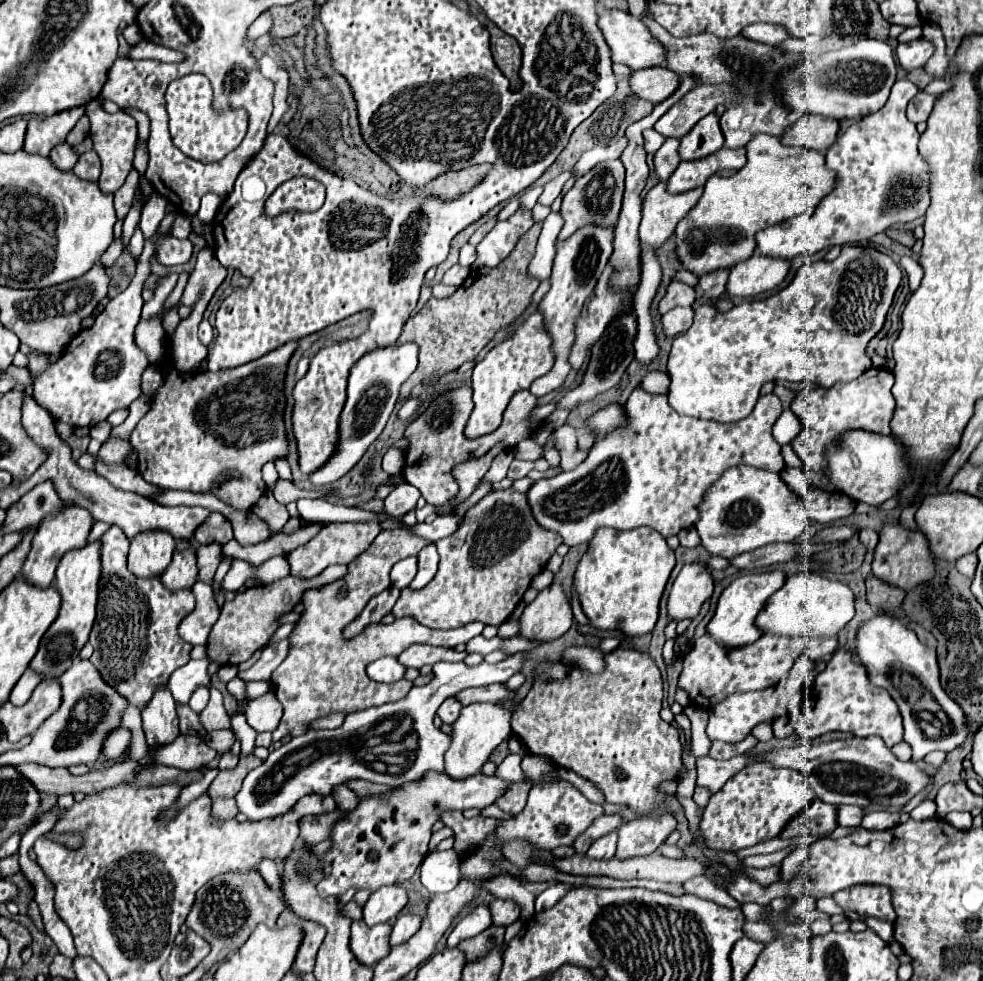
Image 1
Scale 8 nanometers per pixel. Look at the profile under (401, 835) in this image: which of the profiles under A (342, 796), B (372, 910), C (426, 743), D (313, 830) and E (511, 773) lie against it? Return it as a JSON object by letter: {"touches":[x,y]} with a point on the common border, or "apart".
{"A":{"touches":[351,808]},"B":{"touches":[386,886]},"C":{"touches":[417,780]},"D":{"touches":[334,822]},"E":{"touches":[501,778]}}

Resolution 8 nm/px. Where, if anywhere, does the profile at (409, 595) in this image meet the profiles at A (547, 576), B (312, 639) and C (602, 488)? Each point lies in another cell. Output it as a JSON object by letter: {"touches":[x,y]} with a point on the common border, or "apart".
{"A":{"touches":[535,575]},"B":{"touches":[439,628]},"C":{"touches":[539,523]}}

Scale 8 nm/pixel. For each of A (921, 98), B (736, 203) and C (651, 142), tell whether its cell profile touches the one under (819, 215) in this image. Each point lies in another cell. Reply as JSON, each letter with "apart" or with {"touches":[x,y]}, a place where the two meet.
{"A":{"touches":[907,105]},"B":{"touches":[802,212]},"C":"apart"}

